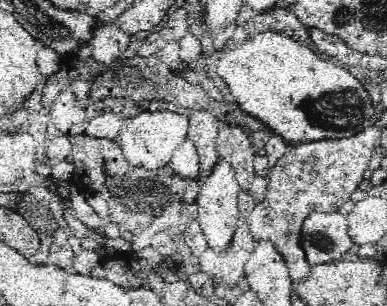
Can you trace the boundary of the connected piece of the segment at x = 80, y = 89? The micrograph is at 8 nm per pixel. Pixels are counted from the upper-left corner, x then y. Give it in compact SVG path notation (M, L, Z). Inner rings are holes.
M78 78L70 88L72 88L74 94L80 98L80 106L84 108L84 106L86 106L86 98L88 98L88 90L90 90L90 84L88 84L84 78Z

